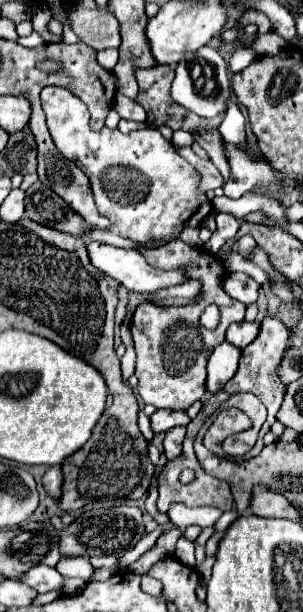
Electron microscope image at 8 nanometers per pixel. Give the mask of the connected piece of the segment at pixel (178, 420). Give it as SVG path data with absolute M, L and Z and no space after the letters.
M156 410L150 416L150 422L152 422L154 434L158 434L158 432L168 432L170 428L176 428L176 426L188 426L190 418L182 410Z

